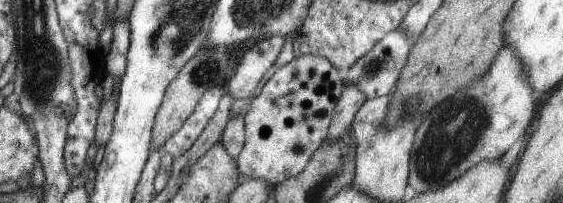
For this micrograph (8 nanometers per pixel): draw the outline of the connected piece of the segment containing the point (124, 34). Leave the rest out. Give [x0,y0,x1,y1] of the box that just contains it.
[107,19,130,79]

